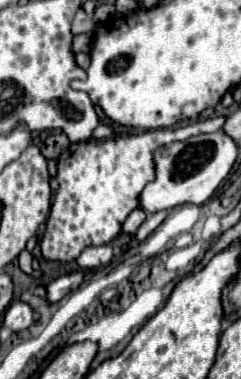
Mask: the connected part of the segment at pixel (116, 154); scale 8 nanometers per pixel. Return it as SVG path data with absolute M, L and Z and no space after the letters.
M208 118L208 120L198 120L194 124L188 124L184 128L176 128L176 130L148 130L136 136L120 136L120 138L108 138L104 142L78 142L78 144L70 144L58 158L58 192L52 204L52 216L48 218L46 224L46 232L42 238L42 254L48 260L56 260L56 262L68 262L68 260L76 260L80 256L80 252L92 244L106 244L112 238L120 236L120 228L122 228L122 220L126 220L126 216L134 210L134 200L138 200L138 192L142 192L142 188L154 178L154 160L152 160L152 152L164 144L170 144L174 140L186 140L194 134L208 134L208 132L216 132L222 128L222 120L224 118Z

